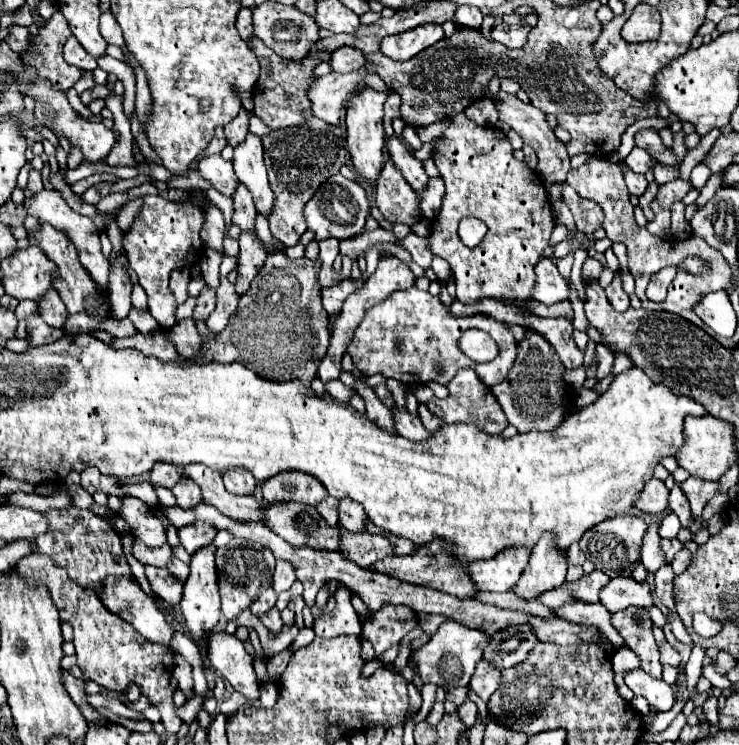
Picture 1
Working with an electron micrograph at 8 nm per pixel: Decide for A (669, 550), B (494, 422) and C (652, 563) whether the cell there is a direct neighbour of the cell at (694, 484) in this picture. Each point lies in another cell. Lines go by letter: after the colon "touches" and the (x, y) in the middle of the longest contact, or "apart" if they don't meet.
A: apart
B: apart
C: apart

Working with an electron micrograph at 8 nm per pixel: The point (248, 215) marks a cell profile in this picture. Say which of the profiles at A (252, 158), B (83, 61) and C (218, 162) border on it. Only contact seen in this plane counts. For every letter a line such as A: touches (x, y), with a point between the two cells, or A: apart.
A: touches (251, 194)
B: apart
C: touches (235, 188)

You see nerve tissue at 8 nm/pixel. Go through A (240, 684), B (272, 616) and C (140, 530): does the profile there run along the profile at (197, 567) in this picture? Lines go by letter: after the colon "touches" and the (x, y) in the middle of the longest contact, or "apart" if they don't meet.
A: touches (207, 636)
B: apart
C: apart

